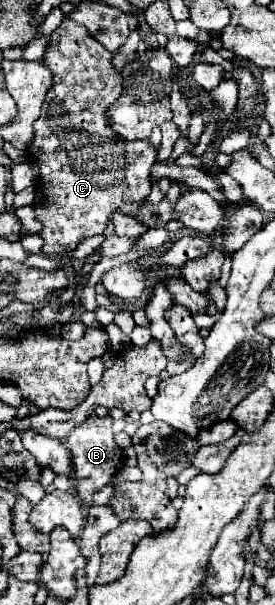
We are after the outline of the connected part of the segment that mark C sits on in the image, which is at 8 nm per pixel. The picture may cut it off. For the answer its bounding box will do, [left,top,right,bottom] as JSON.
[28,17,157,257]

